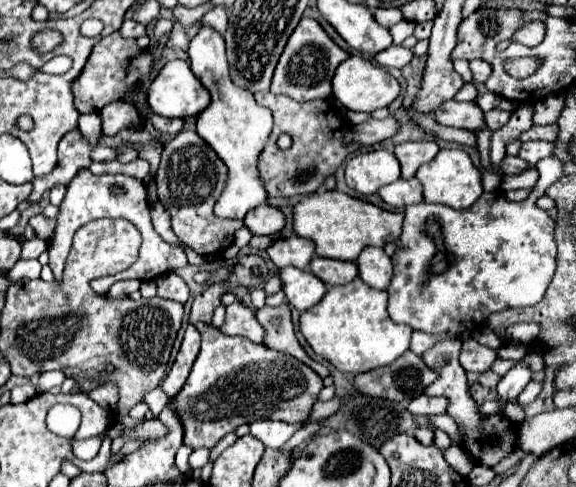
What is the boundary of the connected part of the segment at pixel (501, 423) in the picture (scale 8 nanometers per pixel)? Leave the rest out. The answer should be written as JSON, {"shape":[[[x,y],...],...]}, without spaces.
{"shape":[[[442,340],[436,342],[430,350],[426,350],[422,354],[424,364],[428,364],[428,368],[432,368],[434,372],[438,372],[438,380],[434,380],[434,384],[430,384],[426,388],[424,394],[428,396],[446,396],[450,400],[448,404],[448,414],[458,422],[460,432],[462,432],[462,448],[480,464],[486,466],[494,466],[498,464],[516,444],[516,428],[512,426],[512,422],[506,416],[490,416],[490,418],[482,418],[478,412],[478,404],[472,400],[472,396],[468,394],[468,382],[466,382],[466,372],[458,362],[458,354],[460,354],[460,340]]]}

